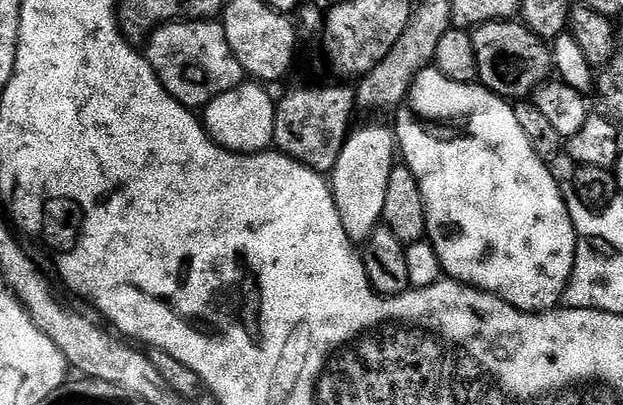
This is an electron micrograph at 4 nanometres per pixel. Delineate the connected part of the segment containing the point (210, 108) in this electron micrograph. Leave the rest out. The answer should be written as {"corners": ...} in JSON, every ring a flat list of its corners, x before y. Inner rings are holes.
{"corners":[[241,83,238,88,212,98,207,105,203,106,202,124,208,136,221,149,251,155,263,153,273,144,277,102,274,97,272,101,271,95,264,89,267,88,260,83]]}

